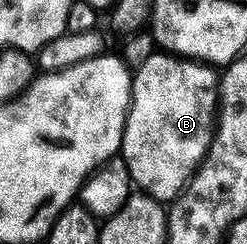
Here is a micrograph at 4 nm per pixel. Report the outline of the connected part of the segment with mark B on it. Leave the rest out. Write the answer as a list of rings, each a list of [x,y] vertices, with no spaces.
[[[156,53],[150,55],[141,66],[134,68],[131,81],[131,107],[127,111],[127,124],[123,130],[121,157],[129,169],[132,184],[134,184],[142,194],[152,195],[155,199],[160,201],[174,201],[178,199],[180,191],[190,183],[192,175],[195,174],[199,164],[202,163],[204,157],[207,156],[207,150],[211,148],[211,137],[217,122],[217,104],[219,102],[220,76],[217,74],[217,71],[215,75],[215,71],[216,68],[214,66],[208,65],[202,61],[185,59],[170,53]]]

